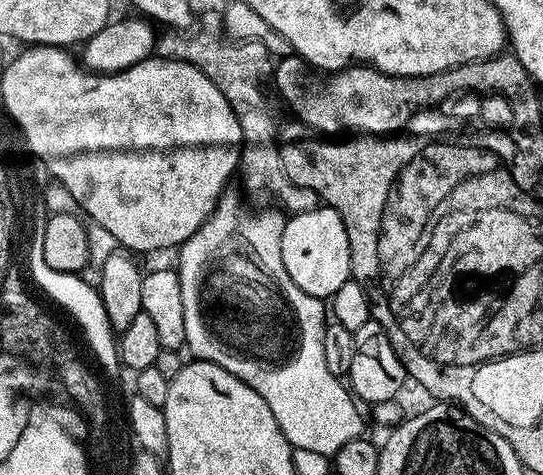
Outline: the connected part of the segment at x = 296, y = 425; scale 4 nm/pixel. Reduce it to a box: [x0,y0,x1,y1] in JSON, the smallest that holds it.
[176,210,364,457]

